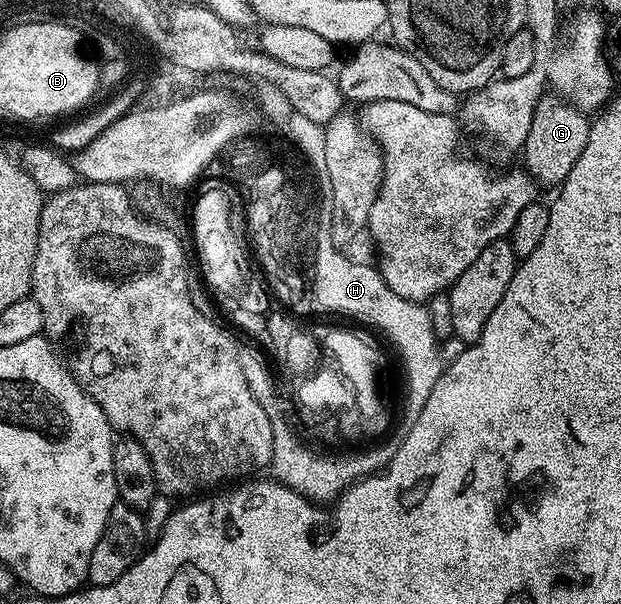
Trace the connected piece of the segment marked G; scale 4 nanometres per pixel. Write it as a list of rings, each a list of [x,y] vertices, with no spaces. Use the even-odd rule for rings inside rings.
[[[545,93],[538,101],[534,109],[534,121],[530,121],[530,133],[526,137],[522,148],[524,155],[523,170],[536,180],[541,188],[559,188],[560,184],[566,181],[570,169],[574,169],[574,161],[582,157],[582,149],[586,149],[586,137],[590,137],[590,119],[585,112],[573,107],[567,99],[555,93]]]

